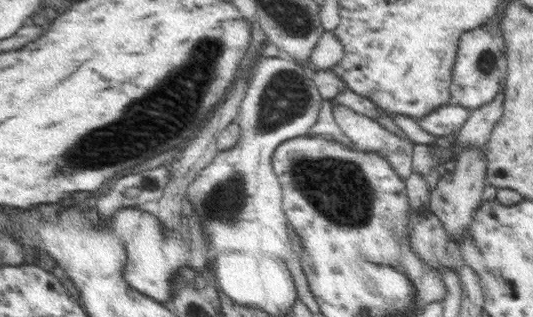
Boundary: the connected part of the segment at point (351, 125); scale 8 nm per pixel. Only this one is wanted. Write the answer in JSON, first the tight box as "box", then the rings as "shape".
{"box":[331,104,414,181],"shape":[[[332,104],[331,108],[335,122],[358,149],[380,154],[395,169],[399,178],[407,181],[412,174],[414,142],[401,139],[375,119],[353,112],[342,104]]]}

